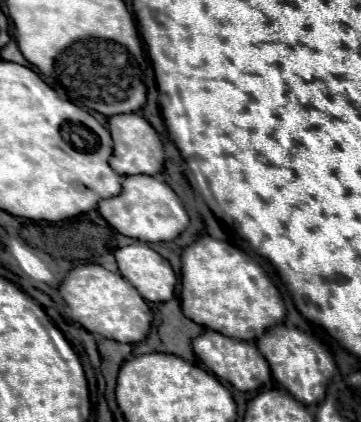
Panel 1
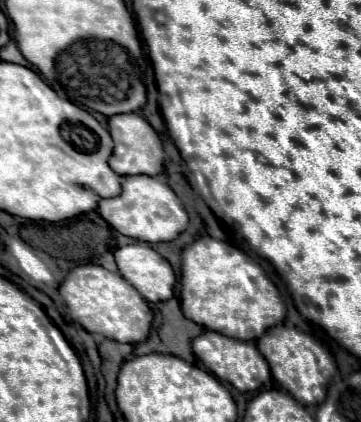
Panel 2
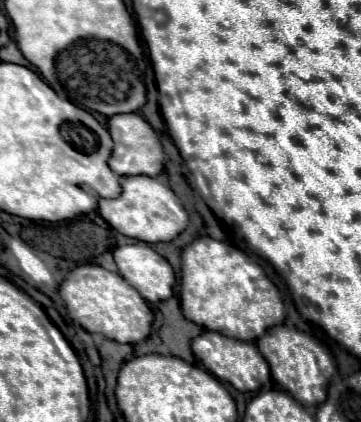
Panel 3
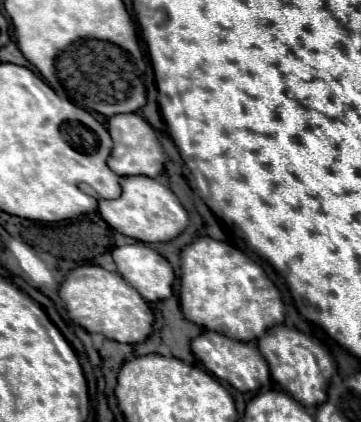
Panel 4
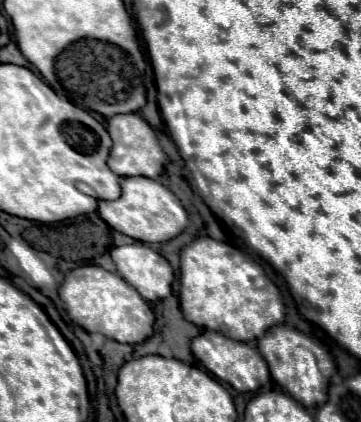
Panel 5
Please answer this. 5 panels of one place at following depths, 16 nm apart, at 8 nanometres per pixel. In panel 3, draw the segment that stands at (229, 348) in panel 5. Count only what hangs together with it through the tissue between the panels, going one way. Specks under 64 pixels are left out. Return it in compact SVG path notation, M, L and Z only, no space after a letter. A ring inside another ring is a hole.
M204 330L200 336L196 336L192 340L192 352L196 354L196 358L220 380L230 382L236 390L240 392L252 392L252 390L262 390L266 386L272 388L272 376L270 376L270 368L268 362L264 360L264 356L260 356L258 348L250 342L242 342L242 340L234 340L228 338L220 332L212 332L212 330Z

